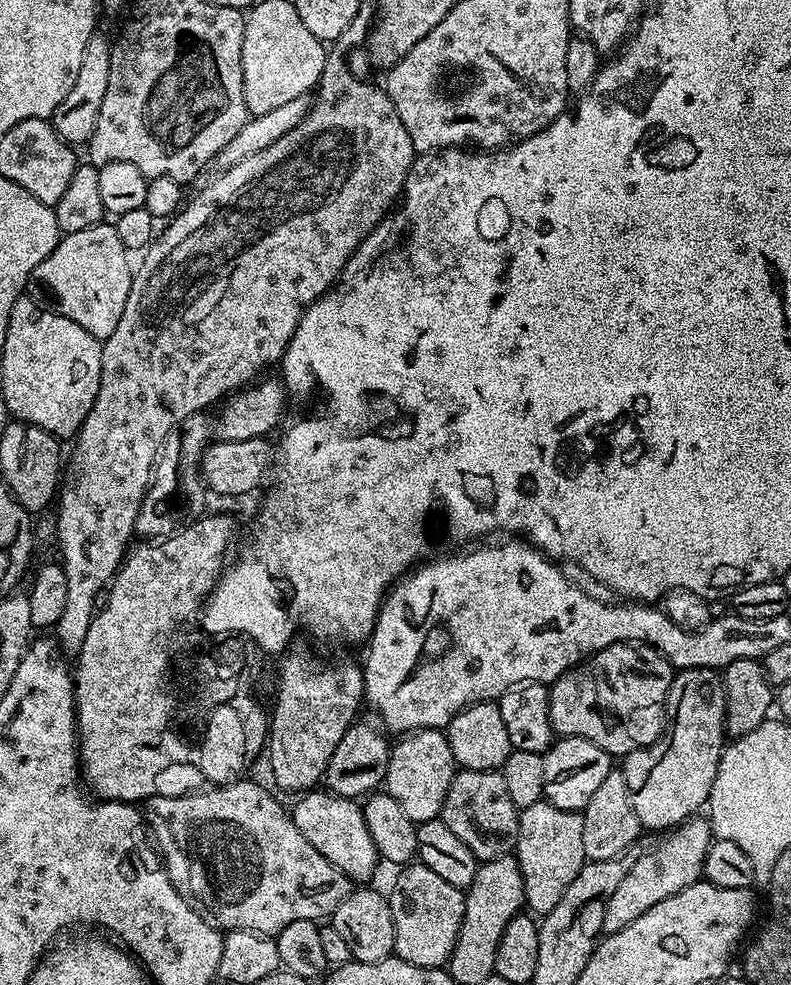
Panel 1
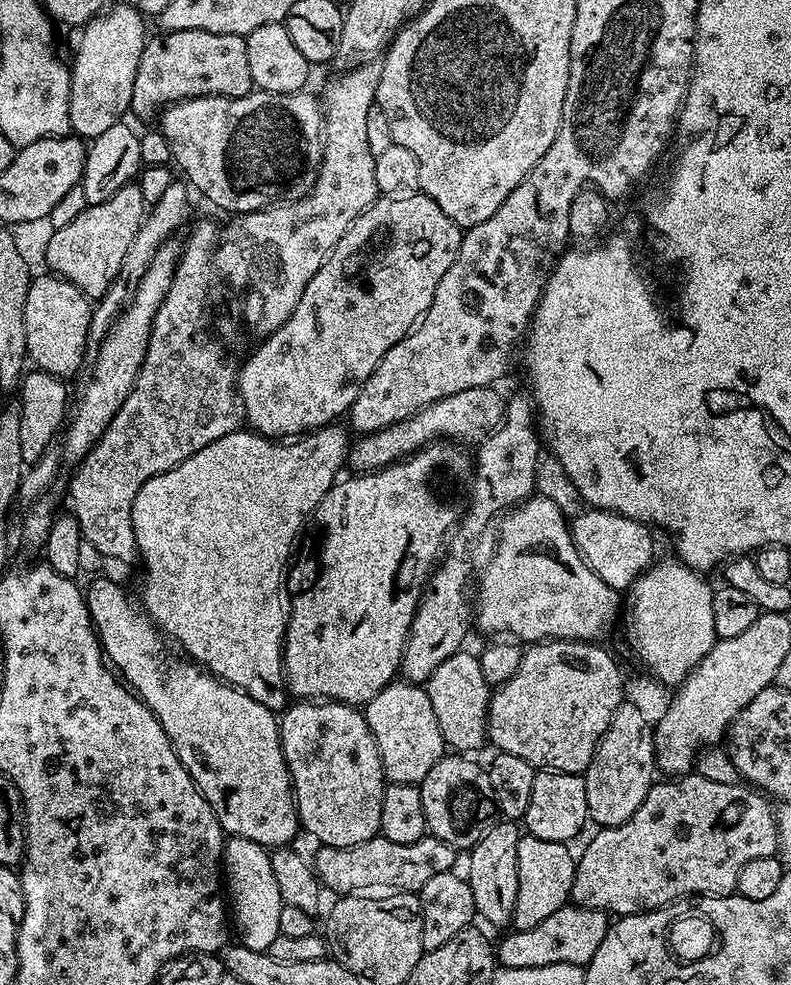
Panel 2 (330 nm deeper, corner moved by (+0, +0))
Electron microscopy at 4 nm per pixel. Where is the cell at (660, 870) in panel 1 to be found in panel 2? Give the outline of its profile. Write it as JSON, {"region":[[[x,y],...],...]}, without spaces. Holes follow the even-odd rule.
{"region":[[[571,902],[563,908],[554,910],[550,918],[538,922],[531,930],[509,931],[501,944],[495,945],[494,951],[500,968],[533,968],[534,966],[554,966],[555,964],[578,964],[586,966],[602,938],[606,938],[610,927],[609,913],[597,908],[581,908]]]}

